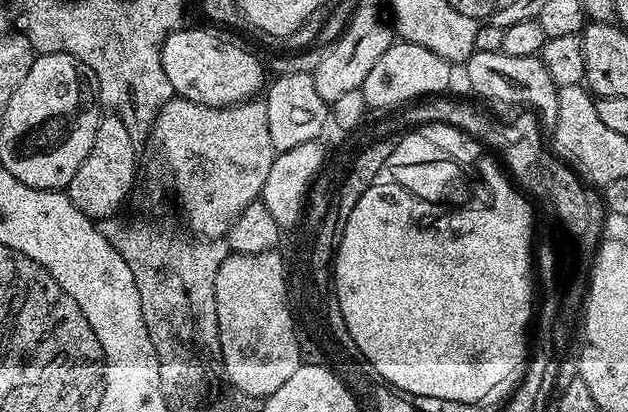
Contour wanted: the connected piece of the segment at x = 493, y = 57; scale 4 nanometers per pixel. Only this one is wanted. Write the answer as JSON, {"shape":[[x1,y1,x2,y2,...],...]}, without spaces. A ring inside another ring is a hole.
{"shape":[[476,50,468,58,466,69,468,69,468,82,472,85,474,93,481,94,482,97,489,98,492,102,501,102,504,106,520,106,516,108,527,108,529,111,535,112,541,127,551,128,556,122,558,87,554,84,554,80,550,80,550,72,546,72,546,64,542,64,539,56,534,58,530,56,506,56,501,50,494,52]]}

